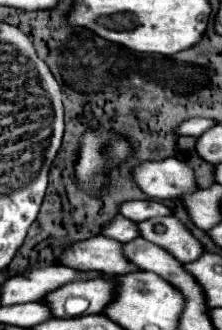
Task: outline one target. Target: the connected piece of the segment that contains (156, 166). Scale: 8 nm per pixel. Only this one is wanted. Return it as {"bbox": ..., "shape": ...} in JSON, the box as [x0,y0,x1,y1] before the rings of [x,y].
{"bbox":[131,158,197,198],"shape":[[[177,158],[141,162],[131,170],[131,176],[137,188],[149,198],[179,198],[185,192],[197,190],[193,170]]]}

